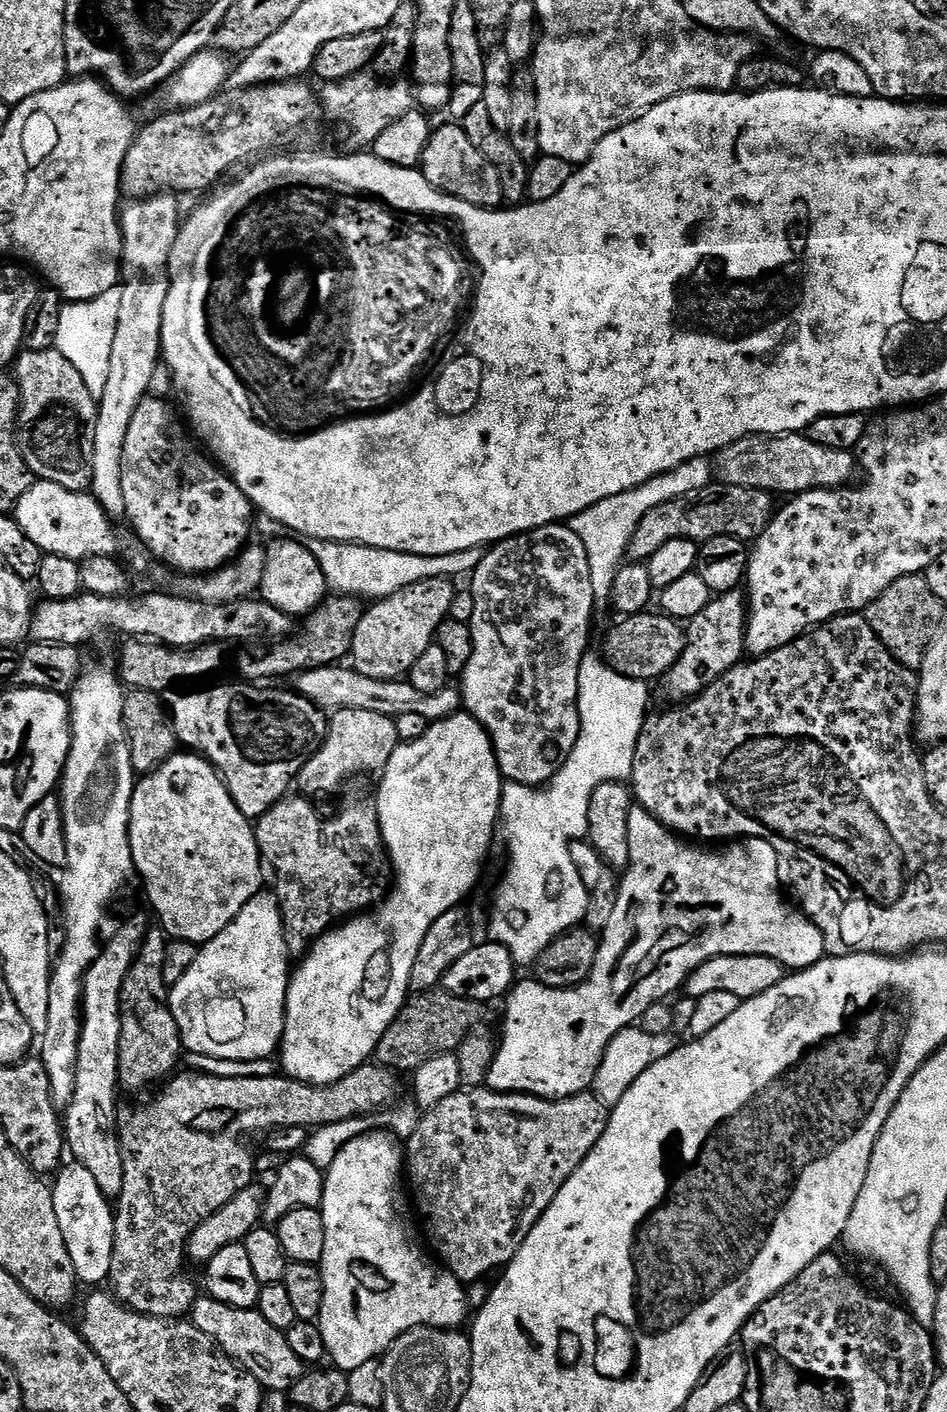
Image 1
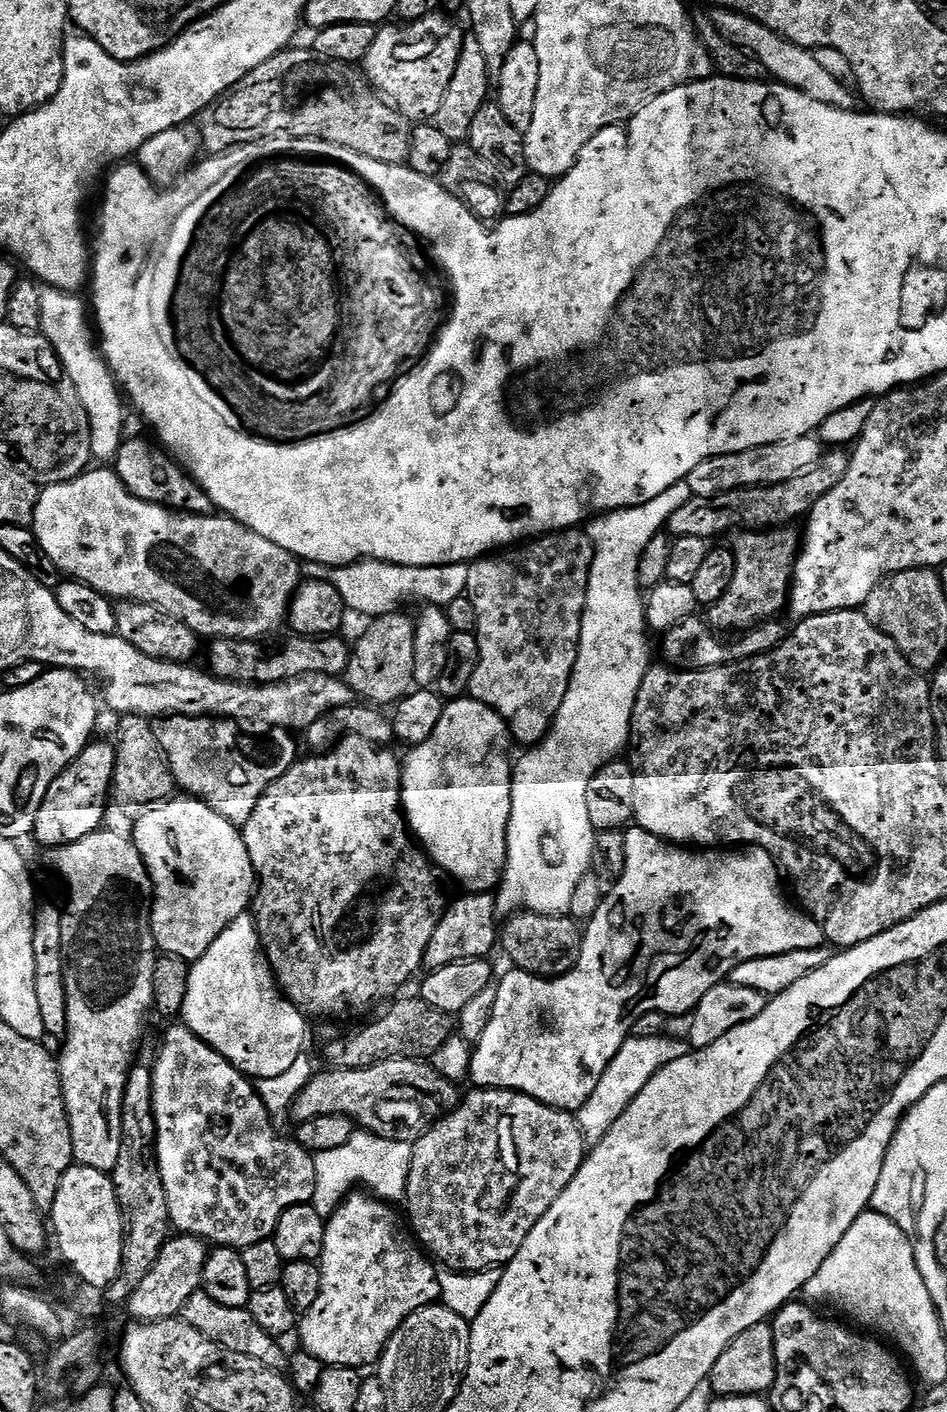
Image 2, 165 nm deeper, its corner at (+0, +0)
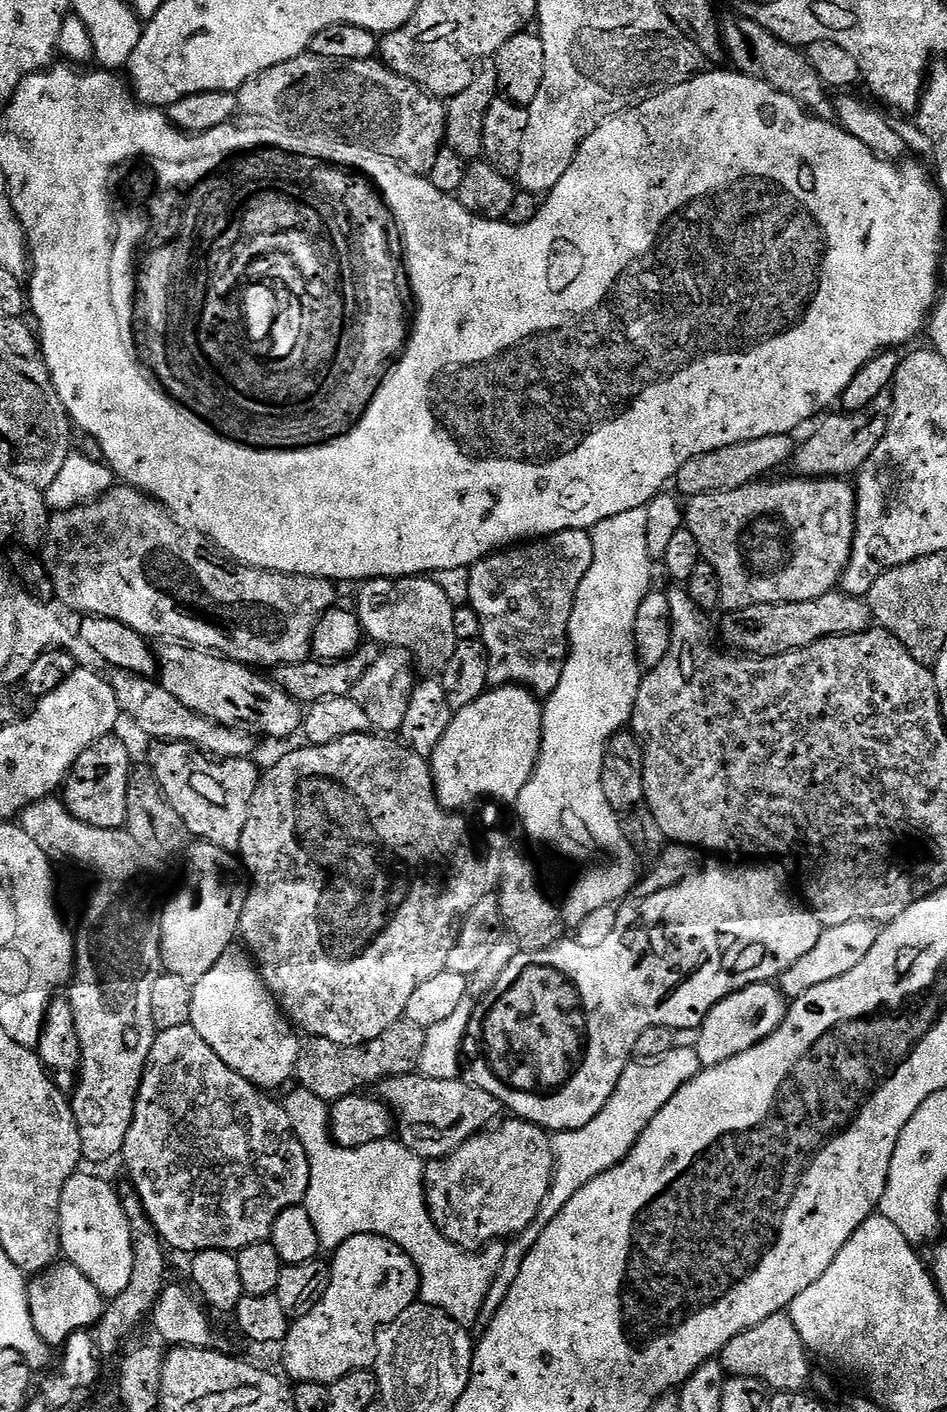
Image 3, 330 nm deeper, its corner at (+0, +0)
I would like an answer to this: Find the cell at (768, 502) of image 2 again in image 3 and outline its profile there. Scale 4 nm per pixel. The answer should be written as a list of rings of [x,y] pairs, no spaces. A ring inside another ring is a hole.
[[[891,391],[879,392],[875,398],[866,406],[862,406],[857,412],[846,412],[836,410],[833,416],[825,415],[820,425],[809,434],[803,441],[799,441],[798,447],[792,453],[790,461],[791,467],[796,467],[795,471],[802,476],[839,476],[841,478],[851,477],[859,472],[860,467],[866,462],[866,458],[870,458],[870,454],[874,454],[874,450],[878,446],[878,442],[882,442],[882,438],[888,429],[888,423],[892,417],[892,394]]]

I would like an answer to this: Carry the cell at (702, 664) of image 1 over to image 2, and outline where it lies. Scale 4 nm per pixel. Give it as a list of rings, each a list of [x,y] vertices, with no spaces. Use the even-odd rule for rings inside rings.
[[[795,527],[773,528],[762,532],[741,532],[735,537],[734,582],[730,590],[707,609],[706,619],[717,633],[725,634],[731,628],[747,630],[763,621],[773,619],[789,607],[788,593],[792,587],[792,572],[802,547],[802,536]]]

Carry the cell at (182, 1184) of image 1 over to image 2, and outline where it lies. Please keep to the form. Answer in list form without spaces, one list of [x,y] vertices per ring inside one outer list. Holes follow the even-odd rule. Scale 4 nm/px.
[[[387,1060],[378,1062],[369,1068],[346,1070],[337,1068],[320,1072],[312,1076],[300,1088],[296,1101],[292,1104],[293,1121],[299,1122],[310,1118],[326,1118],[330,1115],[345,1116],[352,1120],[357,1129],[372,1132],[378,1138],[386,1138],[394,1142],[412,1144],[422,1133],[437,1124],[443,1116],[455,1110],[460,1103],[461,1093],[456,1093],[457,1085],[451,1080],[442,1078],[431,1063],[424,1060]]]

